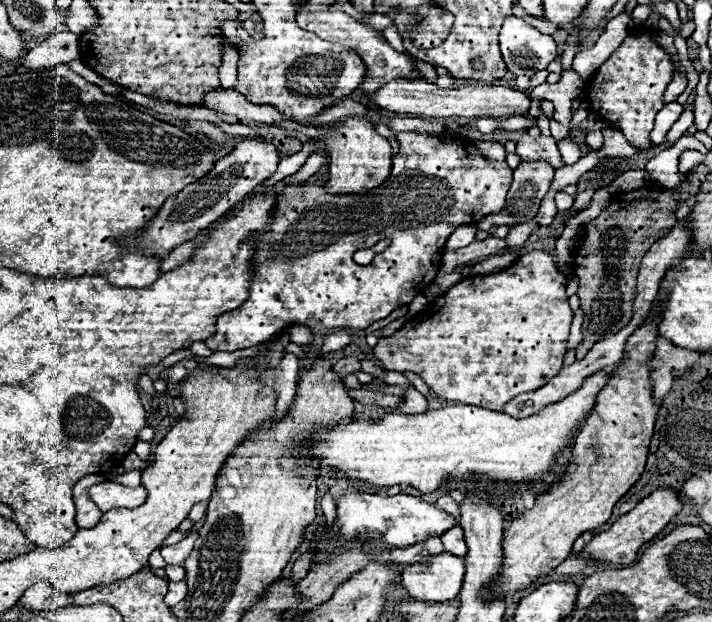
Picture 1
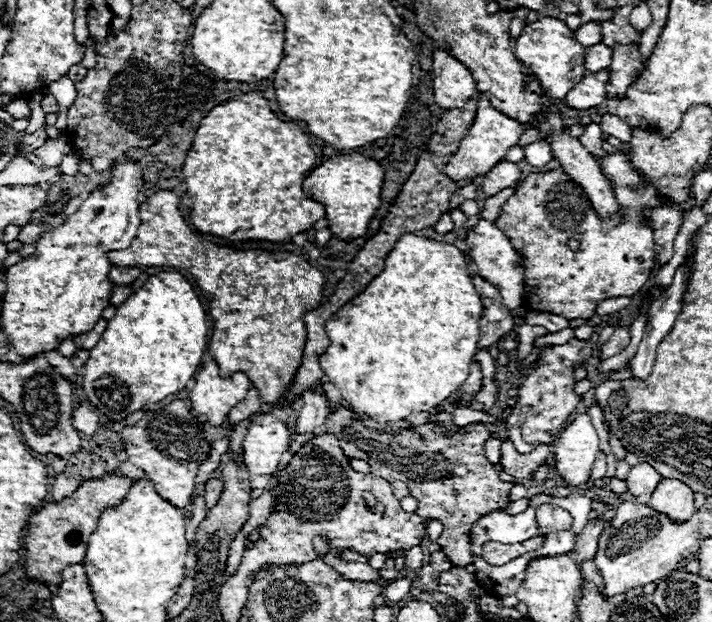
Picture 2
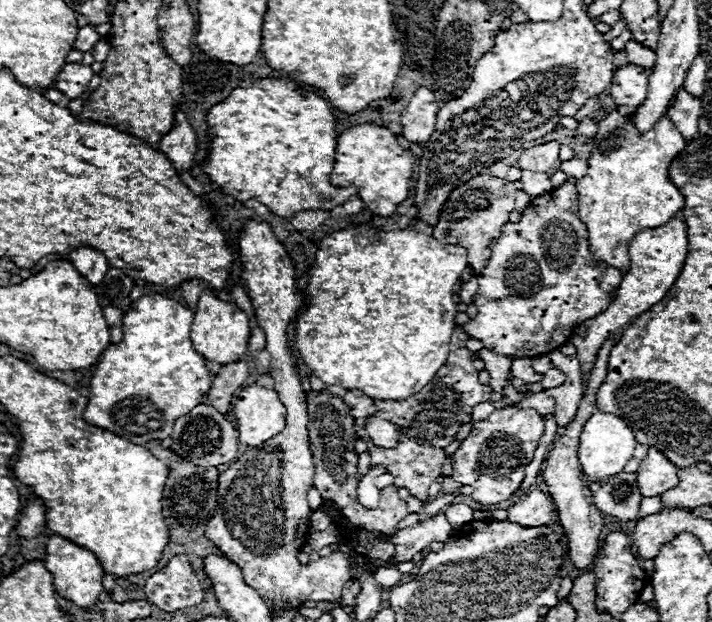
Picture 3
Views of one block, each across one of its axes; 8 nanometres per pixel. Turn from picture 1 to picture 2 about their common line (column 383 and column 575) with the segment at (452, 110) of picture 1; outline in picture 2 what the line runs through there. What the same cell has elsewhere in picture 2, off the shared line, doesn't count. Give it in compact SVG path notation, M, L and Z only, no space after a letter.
M600 70L600 72L584 76L584 80L568 92L566 96L568 106L578 108L578 110L588 110L592 106L602 104L608 98L608 92L606 92L608 80L610 80L608 70Z

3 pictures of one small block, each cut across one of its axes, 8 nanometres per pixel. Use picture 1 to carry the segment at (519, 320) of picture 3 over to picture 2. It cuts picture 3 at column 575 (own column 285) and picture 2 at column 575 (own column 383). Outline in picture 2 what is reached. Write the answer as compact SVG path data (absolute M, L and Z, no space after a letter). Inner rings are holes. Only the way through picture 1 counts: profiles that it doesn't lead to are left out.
M622 150L616 154L610 154L608 158L600 160L604 166L604 172L608 174L608 180L614 184L614 194L622 206L622 214L614 218L600 220L596 212L592 210L590 200L584 196L582 188L574 184L562 170L548 170L548 172L532 172L524 182L518 184L516 194L502 206L502 214L498 216L494 224L508 234L510 244L514 250L522 256L522 268L524 268L524 306L534 312L548 312L562 316L566 320L574 318L592 318L596 312L596 306L606 298L618 298L618 296L636 296L652 278L654 274L654 240L652 240L652 228L642 224L642 208L656 208L660 206L658 192L648 186L632 168L628 158ZM574 238L580 242L580 250L572 252L566 242Z

